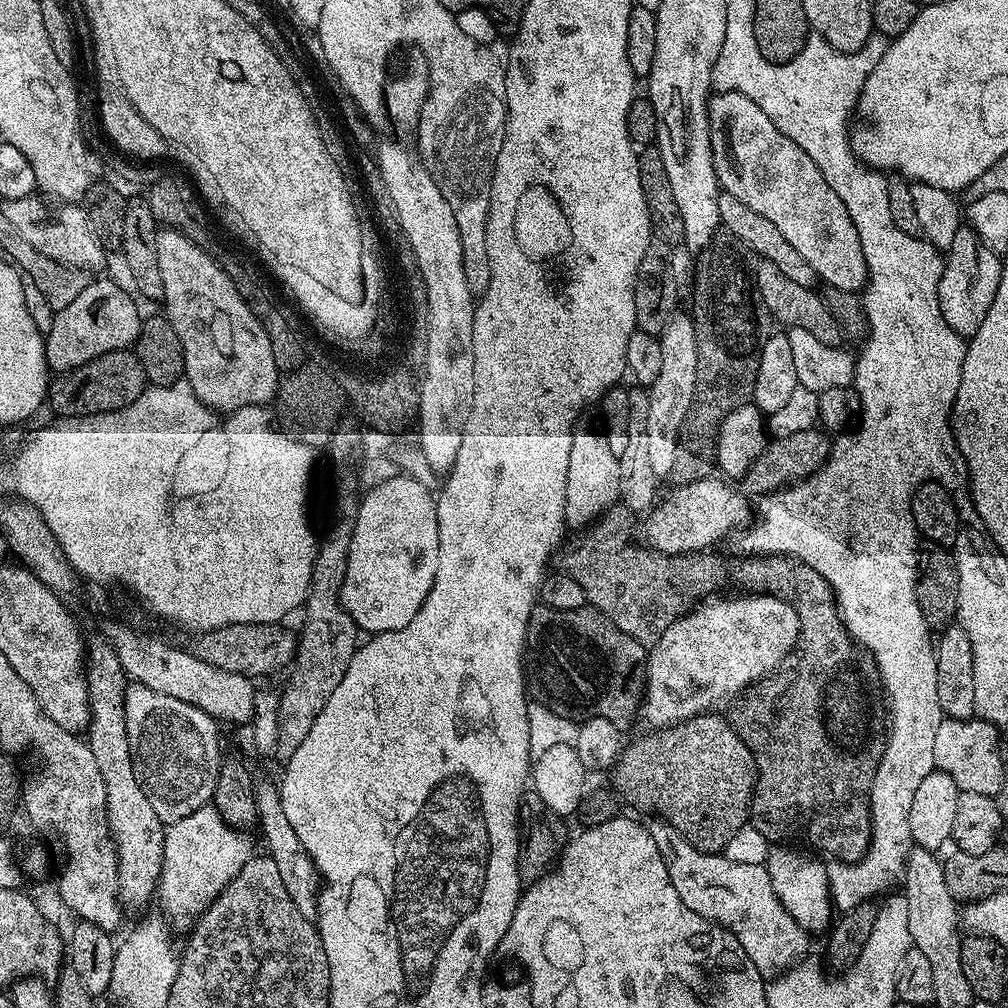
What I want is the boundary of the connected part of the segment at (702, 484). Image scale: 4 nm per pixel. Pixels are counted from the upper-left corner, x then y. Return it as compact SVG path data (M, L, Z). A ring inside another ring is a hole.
M707 478L675 485L675 487L672 488L673 492L670 493L665 500L663 497L663 499L643 517L643 520L645 519L644 536L648 539L645 540L647 547L658 552L663 552L667 556L683 556L694 552L703 552L711 549L711 544L716 543L722 539L723 536L730 535L729 537L731 537L733 533L743 529L745 525L753 519L754 508L750 503L749 497L737 490L733 485L732 489L730 485L723 484L722 481L714 479L715 478Z

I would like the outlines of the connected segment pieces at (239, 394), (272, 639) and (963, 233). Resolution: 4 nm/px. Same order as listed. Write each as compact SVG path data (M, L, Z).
M165 227L157 231L158 266L162 269L164 298L163 311L174 326L184 351L184 376L194 390L194 394L206 407L220 414L236 412L246 406L268 406L276 399L276 389L280 386L282 373L274 362L274 350L270 350L270 338L266 334L260 317L255 316L250 306L238 294L236 284L227 271L190 238L173 228Z
M283 623L274 624L231 624L216 628L212 632L202 632L195 637L190 651L202 662L220 670L232 671L251 678L268 676L271 672L283 673L296 659L297 633L283 628Z
M962 226L958 234L954 234L954 242L946 249L946 263L942 270L942 278L938 282L938 302L940 313L945 322L959 336L971 338L982 326L982 321L990 310L990 302L994 302L994 294L998 294L998 282L1002 278L1002 257L997 249L989 248L971 226Z

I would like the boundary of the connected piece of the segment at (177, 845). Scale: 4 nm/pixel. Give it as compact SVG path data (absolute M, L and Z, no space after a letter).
M211 806L194 810L194 814L186 814L186 818L178 818L178 822L165 827L158 885L159 911L176 928L187 929L218 899L225 886L240 873L242 866L252 859L254 849L244 836L247 835L241 829L228 825L218 810Z

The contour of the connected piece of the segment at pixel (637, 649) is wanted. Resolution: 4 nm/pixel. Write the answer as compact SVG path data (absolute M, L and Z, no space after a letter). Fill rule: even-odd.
M537 603L532 609L524 639L524 679L531 699L554 710L554 714L562 714L562 718L577 722L606 718L615 724L627 726L632 719L637 719L642 703L645 667L645 645L618 630L618 626L614 626L614 622L597 608L585 606L578 610L554 610Z

